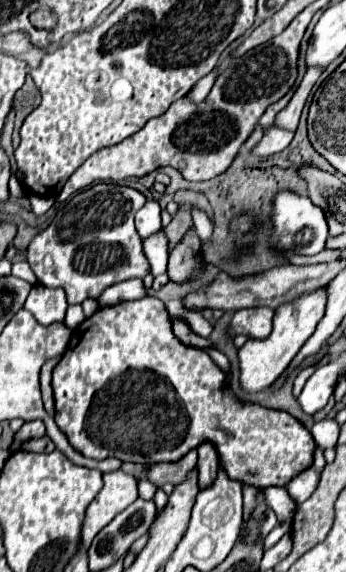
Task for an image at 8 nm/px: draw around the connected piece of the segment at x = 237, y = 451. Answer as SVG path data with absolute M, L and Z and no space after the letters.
M145 296L133 302L121 302L97 310L79 328L73 330L69 350L53 368L55 424L67 436L69 444L87 458L119 458L121 462L157 464L177 462L189 450L209 440L219 454L227 476L257 488L285 486L313 462L315 440L311 432L281 410L269 410L259 404L239 400L225 388L225 372L213 364L201 348L181 344L171 330L169 314L159 298Z

